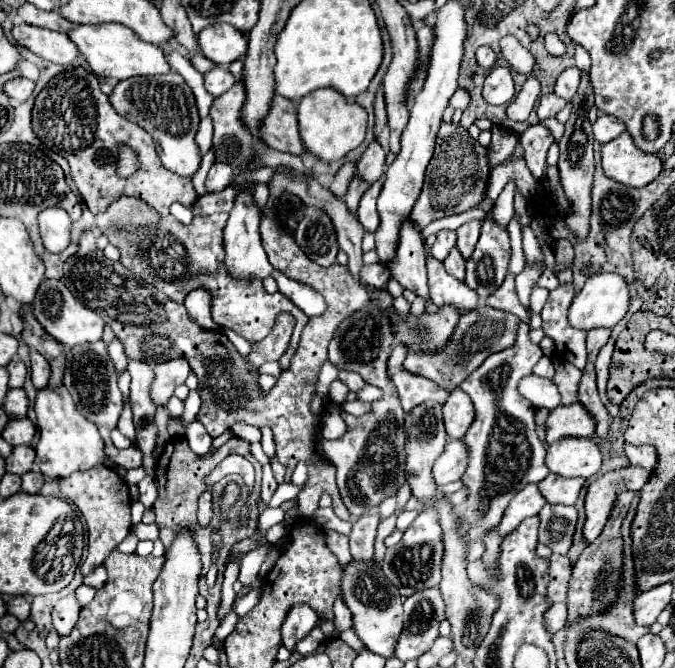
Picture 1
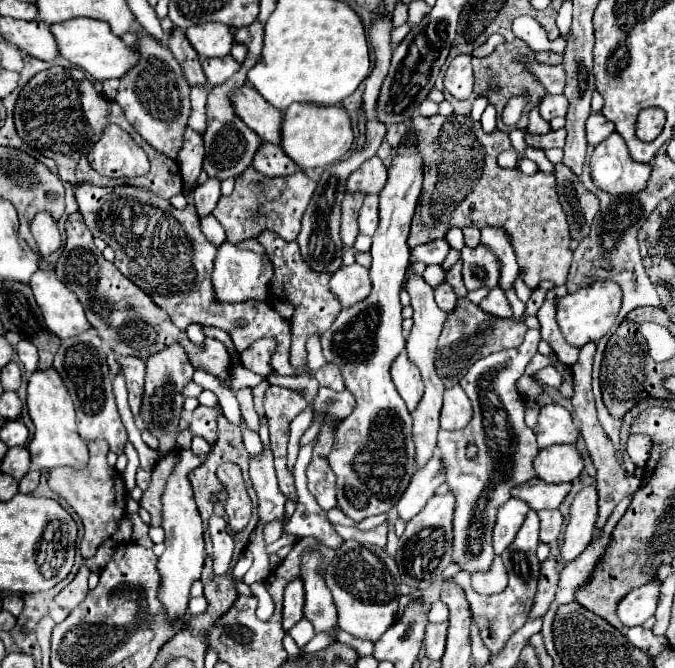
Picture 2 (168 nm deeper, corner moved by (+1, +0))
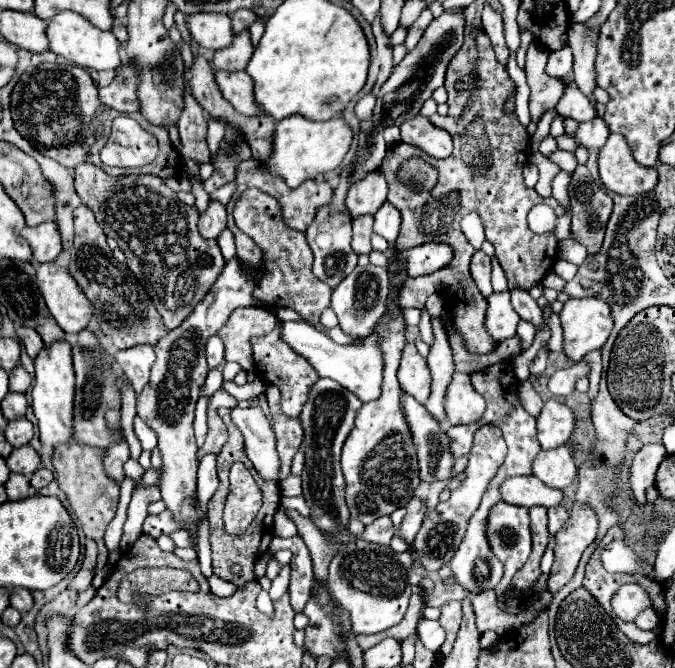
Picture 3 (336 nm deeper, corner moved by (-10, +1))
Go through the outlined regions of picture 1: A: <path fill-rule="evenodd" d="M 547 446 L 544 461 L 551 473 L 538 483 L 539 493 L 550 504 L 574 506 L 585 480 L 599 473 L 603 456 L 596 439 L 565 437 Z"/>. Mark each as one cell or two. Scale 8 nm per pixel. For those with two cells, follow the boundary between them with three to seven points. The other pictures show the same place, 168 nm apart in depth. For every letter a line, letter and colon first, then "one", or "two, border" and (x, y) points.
A: two, border (551, 472), (567, 477), (581, 477), (584, 480)

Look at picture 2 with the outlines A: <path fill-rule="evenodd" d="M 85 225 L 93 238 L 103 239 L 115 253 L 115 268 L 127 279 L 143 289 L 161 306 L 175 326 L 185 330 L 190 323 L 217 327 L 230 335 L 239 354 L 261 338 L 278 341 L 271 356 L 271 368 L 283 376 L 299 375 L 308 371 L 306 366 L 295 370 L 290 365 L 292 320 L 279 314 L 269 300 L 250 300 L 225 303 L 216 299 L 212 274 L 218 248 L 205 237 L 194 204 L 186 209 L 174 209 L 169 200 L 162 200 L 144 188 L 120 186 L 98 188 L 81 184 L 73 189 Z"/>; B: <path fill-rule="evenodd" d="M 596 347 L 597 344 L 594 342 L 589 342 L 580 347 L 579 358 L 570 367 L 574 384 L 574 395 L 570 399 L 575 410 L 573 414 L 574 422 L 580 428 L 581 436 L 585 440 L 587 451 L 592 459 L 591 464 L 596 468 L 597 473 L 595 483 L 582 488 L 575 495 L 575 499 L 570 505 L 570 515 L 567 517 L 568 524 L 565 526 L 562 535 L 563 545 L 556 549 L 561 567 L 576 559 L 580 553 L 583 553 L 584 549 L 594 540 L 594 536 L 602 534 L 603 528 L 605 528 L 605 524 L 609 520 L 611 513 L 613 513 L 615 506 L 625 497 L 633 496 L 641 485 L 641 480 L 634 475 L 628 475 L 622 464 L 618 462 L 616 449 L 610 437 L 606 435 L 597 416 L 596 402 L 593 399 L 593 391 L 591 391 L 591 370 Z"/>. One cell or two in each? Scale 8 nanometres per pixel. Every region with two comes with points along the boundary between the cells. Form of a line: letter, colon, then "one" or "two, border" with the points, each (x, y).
A: one
B: two, border (595, 483), (598, 494), (598, 511), (595, 521), (595, 532), (597, 534)

